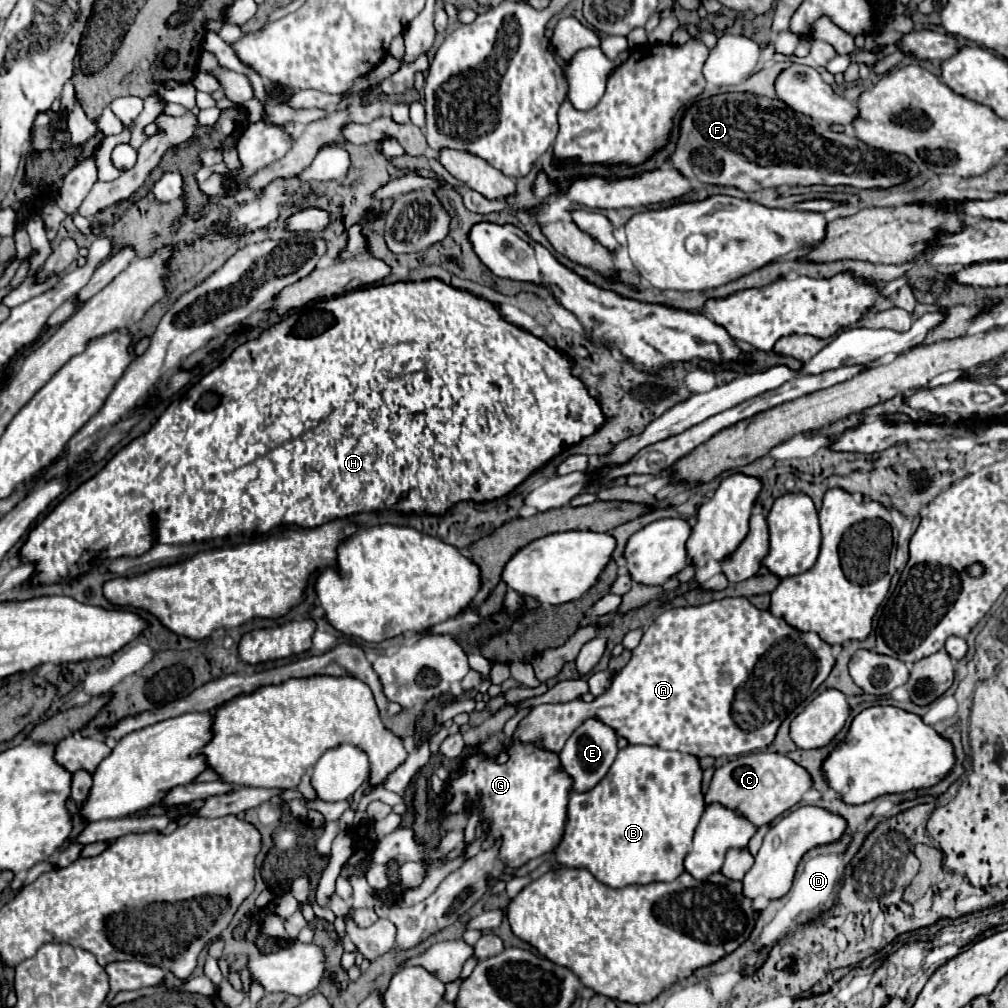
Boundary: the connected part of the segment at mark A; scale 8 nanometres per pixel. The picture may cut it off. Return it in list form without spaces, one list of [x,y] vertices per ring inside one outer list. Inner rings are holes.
[[[725,597],[721,601],[711,601],[699,607],[671,607],[661,611],[655,621],[643,631],[641,643],[631,651],[631,659],[629,663],[613,677],[611,687],[599,695],[595,701],[585,703],[583,699],[573,699],[567,703],[553,703],[553,705],[539,705],[535,709],[531,709],[517,725],[513,739],[521,741],[521,743],[537,743],[539,747],[545,747],[547,751],[561,751],[561,747],[565,745],[565,741],[569,739],[569,735],[589,717],[599,717],[603,719],[605,725],[613,727],[613,731],[617,731],[619,737],[627,739],[631,745],[655,745],[661,749],[669,749],[669,751],[685,751],[697,759],[703,757],[733,757],[733,755],[747,755],[759,749],[765,749],[767,745],[773,743],[779,725],[783,723],[783,719],[797,707],[801,705],[805,699],[809,699],[815,689],[827,679],[827,675],[831,673],[835,665],[835,657],[831,653],[831,645],[827,645],[817,633],[801,633],[793,627],[789,627],[783,619],[771,615],[769,611],[761,611],[755,605],[749,603],[747,597]]]

